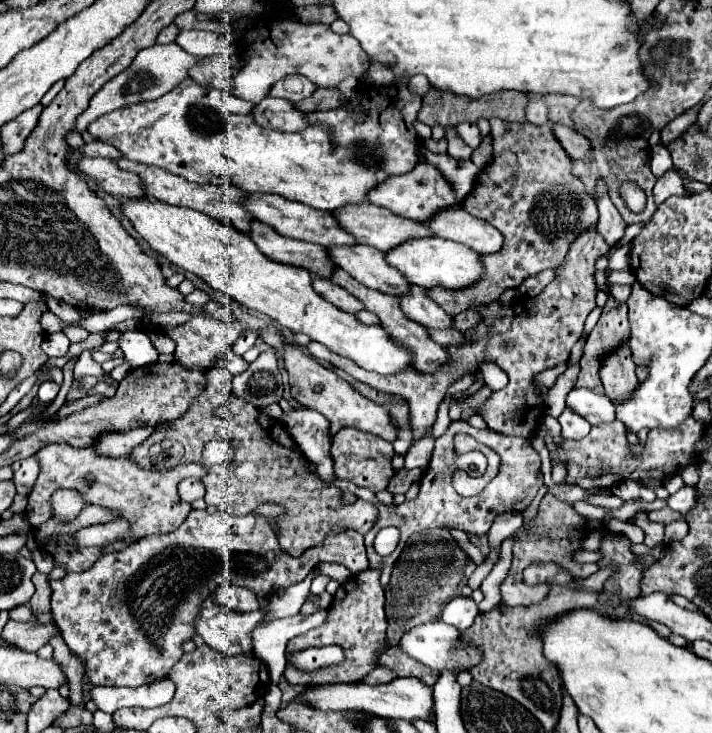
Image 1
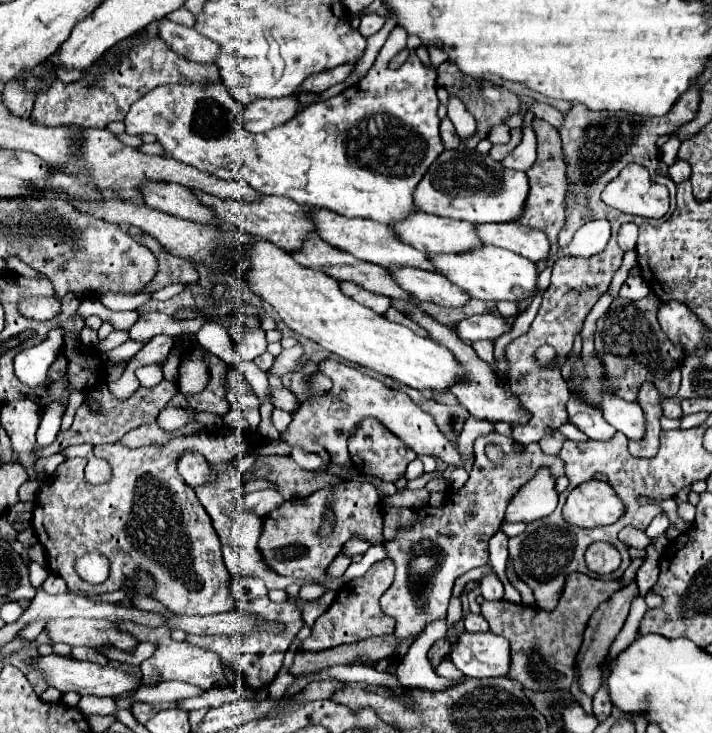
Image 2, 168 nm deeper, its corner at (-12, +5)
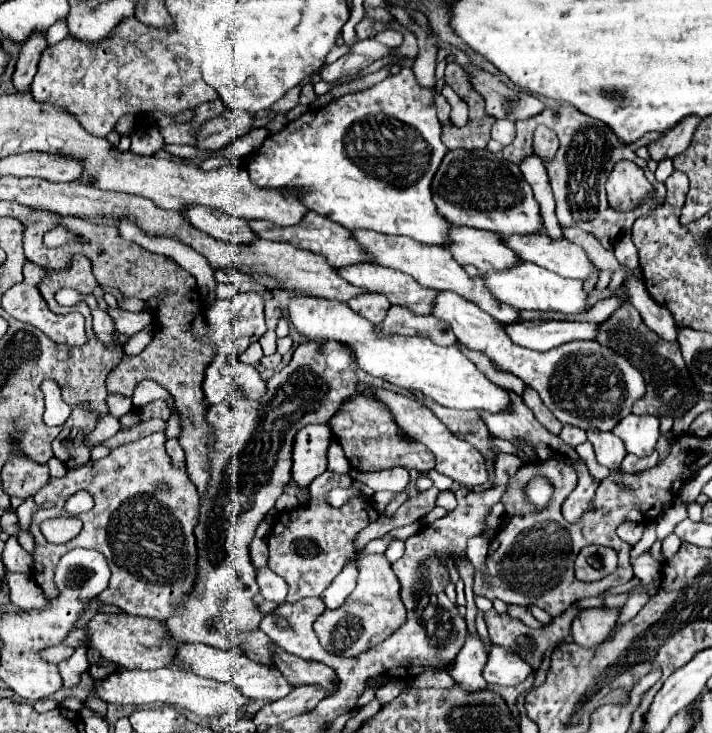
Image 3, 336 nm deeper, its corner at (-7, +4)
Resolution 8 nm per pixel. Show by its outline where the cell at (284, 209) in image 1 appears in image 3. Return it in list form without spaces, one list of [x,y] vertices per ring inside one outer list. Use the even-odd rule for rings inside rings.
[[[353,232],[353,234],[359,240],[359,244],[365,244],[367,252],[371,252],[375,256],[375,264],[381,264],[381,266],[387,266],[387,268],[393,268],[393,270],[399,270],[399,272],[407,272],[409,276],[413,276],[423,286],[429,286],[429,288],[435,288],[435,290],[455,292],[455,294],[463,296],[465,300],[477,304],[481,310],[491,314],[501,324],[509,326],[509,324],[521,322],[519,310],[495,300],[495,296],[489,292],[487,284],[483,282],[481,274],[475,276],[475,278],[469,278],[469,274],[463,270],[461,264],[455,262],[455,258],[451,256],[449,250],[423,246],[423,244],[419,244],[411,238],[405,238],[405,236],[383,236],[379,232]]]

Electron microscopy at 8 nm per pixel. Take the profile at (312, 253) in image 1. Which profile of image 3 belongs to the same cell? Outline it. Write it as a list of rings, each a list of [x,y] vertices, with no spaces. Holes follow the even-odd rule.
[[[355,264],[351,268],[339,270],[339,274],[353,286],[379,292],[389,298],[391,304],[409,308],[415,314],[429,316],[435,306],[435,288],[423,288],[411,276],[391,270],[379,264]]]

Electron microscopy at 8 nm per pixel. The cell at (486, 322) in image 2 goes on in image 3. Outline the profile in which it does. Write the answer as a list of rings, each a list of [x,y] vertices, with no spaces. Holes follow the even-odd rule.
[[[535,318],[525,320],[523,324],[515,324],[515,328],[507,328],[507,334],[511,340],[515,340],[515,344],[525,348],[551,350],[573,340],[595,340],[599,334],[599,324]]]

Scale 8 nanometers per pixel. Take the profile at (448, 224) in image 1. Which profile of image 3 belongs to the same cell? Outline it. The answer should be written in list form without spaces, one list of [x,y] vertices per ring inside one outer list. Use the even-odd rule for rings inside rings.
[[[545,232],[539,236],[513,234],[507,238],[509,248],[515,248],[517,256],[533,262],[545,270],[551,270],[563,278],[587,280],[593,274],[593,264],[585,250],[569,240],[553,240]]]

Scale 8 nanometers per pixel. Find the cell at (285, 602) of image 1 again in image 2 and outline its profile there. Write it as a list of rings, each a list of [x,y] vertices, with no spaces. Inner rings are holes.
[[[357,538],[350,539],[348,542],[344,544],[341,549],[340,554],[347,555],[349,557],[353,557],[358,554],[364,554],[370,547],[368,542],[363,542]]]

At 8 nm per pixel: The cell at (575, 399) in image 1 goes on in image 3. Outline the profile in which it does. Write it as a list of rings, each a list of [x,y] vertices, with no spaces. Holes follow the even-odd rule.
[[[627,416],[627,420],[621,420],[615,430],[615,436],[619,436],[625,444],[625,448],[635,456],[649,456],[655,450],[655,444],[659,440],[659,420],[655,416]]]

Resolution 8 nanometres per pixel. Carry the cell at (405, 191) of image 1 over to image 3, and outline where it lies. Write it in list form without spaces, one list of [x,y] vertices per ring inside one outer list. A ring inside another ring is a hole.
[[[451,150],[443,158],[433,178],[433,200],[439,214],[453,226],[471,226],[503,236],[537,234],[545,228],[539,214],[539,204],[533,198],[531,186],[523,174],[519,176],[519,172],[521,170],[517,164],[511,164],[501,154],[493,154],[489,150]]]

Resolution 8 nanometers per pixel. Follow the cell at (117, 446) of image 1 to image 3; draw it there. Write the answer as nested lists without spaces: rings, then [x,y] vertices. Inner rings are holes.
[[[307,426],[299,432],[293,452],[293,480],[299,488],[307,488],[319,474],[327,470],[327,448],[331,432],[327,426]]]

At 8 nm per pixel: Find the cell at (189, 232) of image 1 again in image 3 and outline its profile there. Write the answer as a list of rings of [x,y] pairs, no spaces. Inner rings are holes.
[[[293,298],[289,304],[289,320],[307,338],[339,340],[347,344],[357,358],[357,366],[371,376],[379,376],[395,386],[419,390],[433,398],[437,404],[457,410],[485,410],[505,412],[511,406],[511,396],[505,388],[493,384],[457,344],[437,346],[427,336],[377,336],[375,328],[363,316],[357,316],[347,304],[323,298]]]

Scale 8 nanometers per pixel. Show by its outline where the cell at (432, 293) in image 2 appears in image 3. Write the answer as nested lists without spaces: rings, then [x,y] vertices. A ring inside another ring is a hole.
[[[439,292],[439,304],[435,306],[433,316],[447,320],[457,340],[469,350],[485,354],[497,370],[521,378],[541,396],[543,404],[563,424],[571,424],[581,430],[591,428],[611,432],[619,420],[633,412],[633,404],[645,396],[645,380],[641,372],[625,356],[595,340],[567,342],[547,352],[523,348],[507,336],[503,324],[483,312],[477,304],[469,304],[453,292]]]

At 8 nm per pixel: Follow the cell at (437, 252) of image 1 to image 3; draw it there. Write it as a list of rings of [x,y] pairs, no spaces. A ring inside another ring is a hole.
[[[521,262],[507,272],[487,272],[485,276],[491,292],[503,302],[511,304],[519,310],[537,310],[537,312],[563,312],[563,314],[585,314],[587,306],[587,290],[583,288],[583,280],[567,280],[539,268],[531,262]]]

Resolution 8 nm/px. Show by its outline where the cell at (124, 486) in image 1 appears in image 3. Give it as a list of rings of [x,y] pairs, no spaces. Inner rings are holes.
[[[159,432],[123,444],[111,450],[111,454],[103,460],[91,460],[81,468],[67,470],[63,478],[53,478],[51,484],[35,496],[35,504],[39,508],[31,516],[31,534],[35,538],[33,580],[47,598],[55,596],[55,584],[51,584],[55,564],[73,548],[95,548],[107,558],[111,584],[99,598],[127,614],[165,620],[175,610],[175,604],[191,592],[191,584],[195,582],[197,546],[193,530],[199,512],[199,492],[189,480],[187,468],[171,462],[171,456],[165,450],[165,440],[165,434]],[[159,482],[169,484],[173,492],[159,492],[155,488]],[[79,490],[89,492],[95,502],[93,510],[79,514],[83,530],[67,544],[45,542],[39,524],[47,518],[65,514],[65,500]],[[47,502],[53,502],[55,506],[45,510]]]

